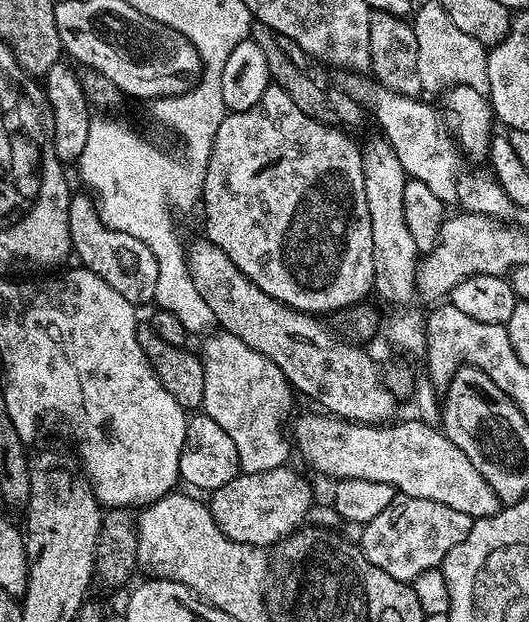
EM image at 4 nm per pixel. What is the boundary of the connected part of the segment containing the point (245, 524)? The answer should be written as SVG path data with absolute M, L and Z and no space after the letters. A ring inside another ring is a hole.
M284 465L268 472L240 472L232 480L228 480L228 484L209 495L210 511L224 536L244 544L270 548L307 521L306 513L310 510L314 494L310 491L309 484L290 469L289 465Z

